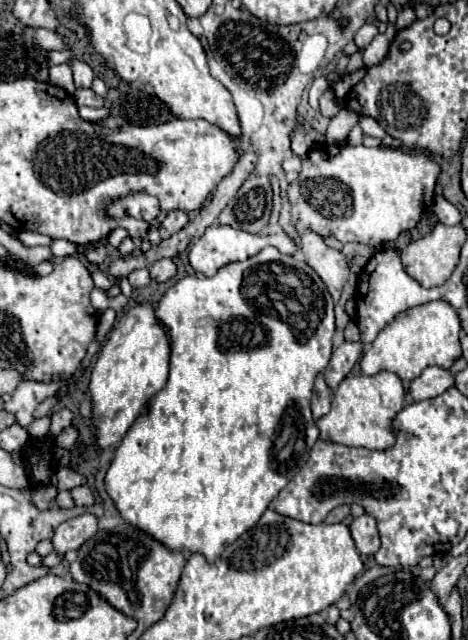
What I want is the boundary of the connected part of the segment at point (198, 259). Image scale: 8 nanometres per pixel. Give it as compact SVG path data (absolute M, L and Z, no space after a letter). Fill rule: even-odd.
M210 225L204 231L204 235L190 245L188 259L190 259L190 265L194 267L194 271L200 271L206 277L212 277L220 267L224 267L228 263L234 263L234 261L244 261L248 257L254 257L258 251L262 251L268 245L276 247L280 253L286 253L286 255L292 255L296 251L296 243L286 233L266 237L266 235L252 235L252 233L246 233L246 231L240 231L240 229L232 229L232 227Z

